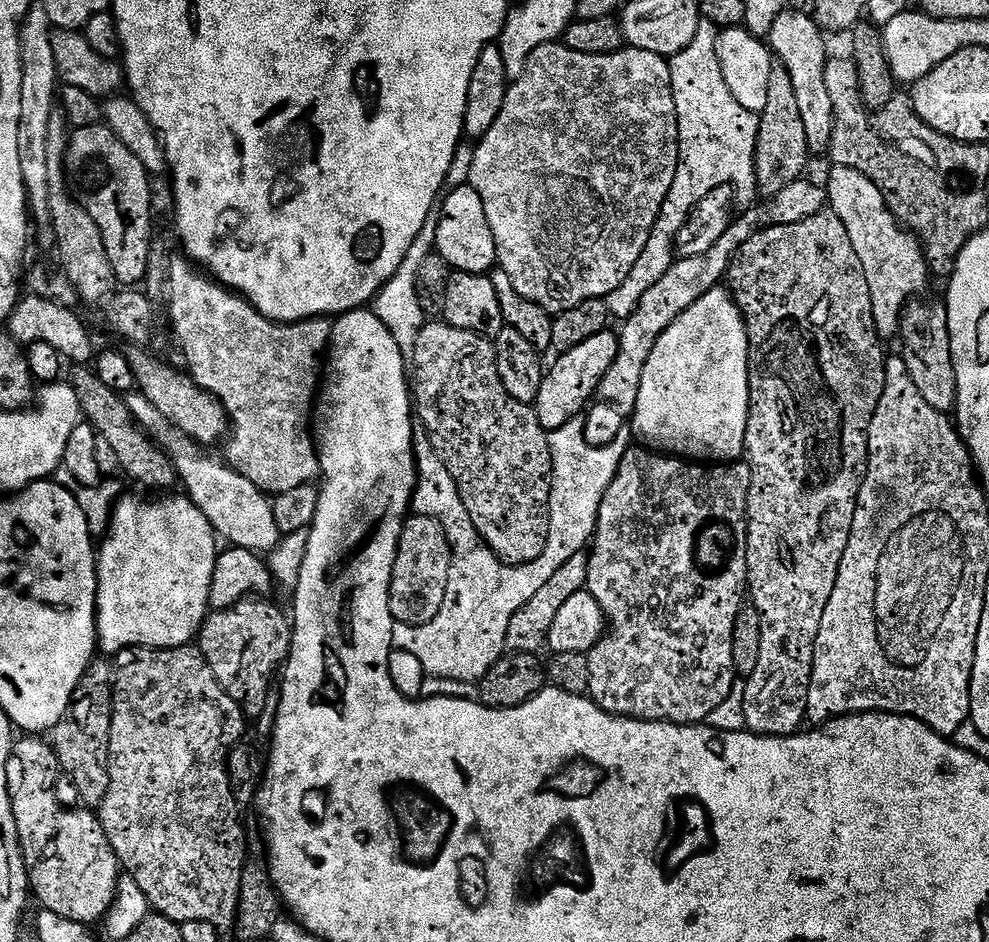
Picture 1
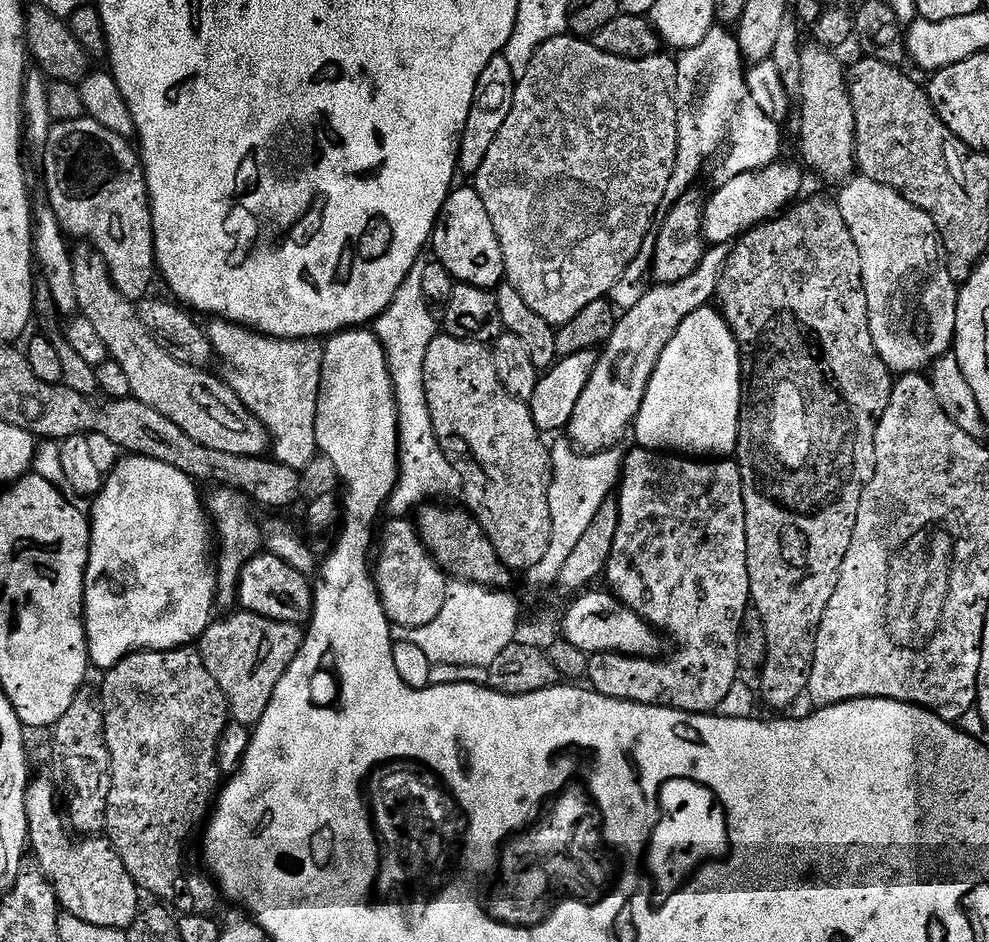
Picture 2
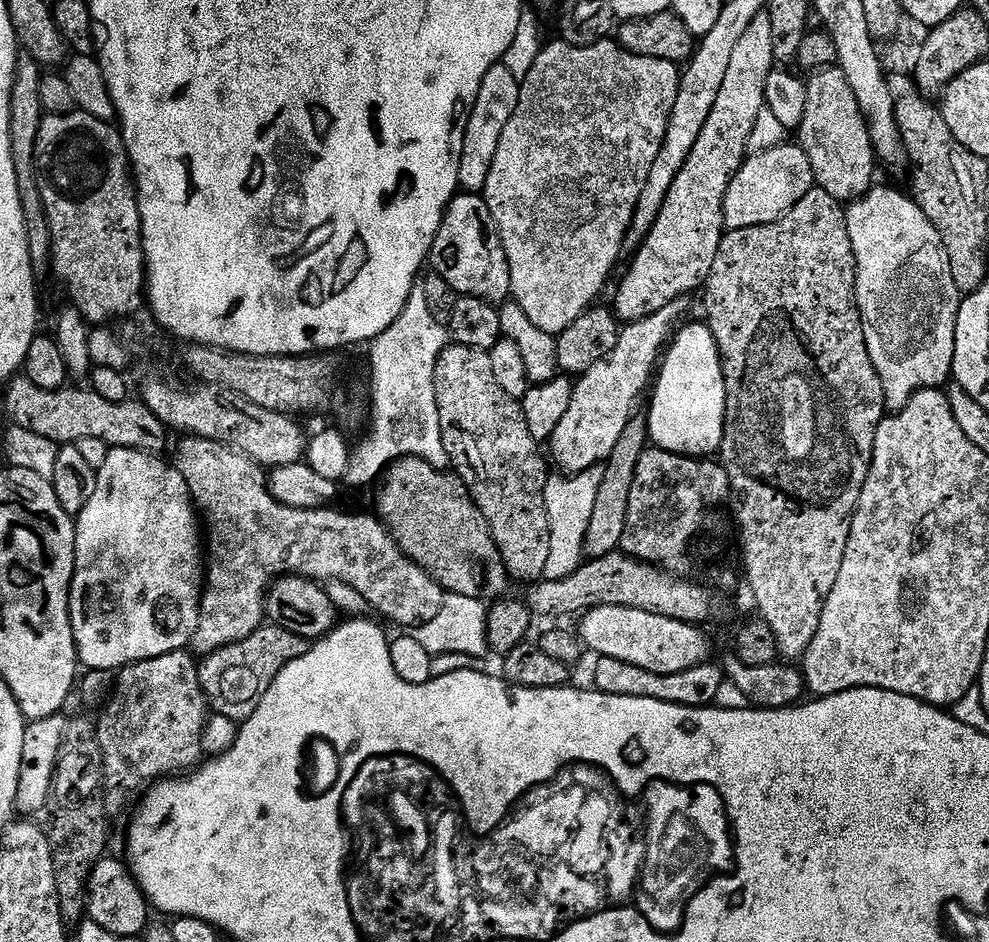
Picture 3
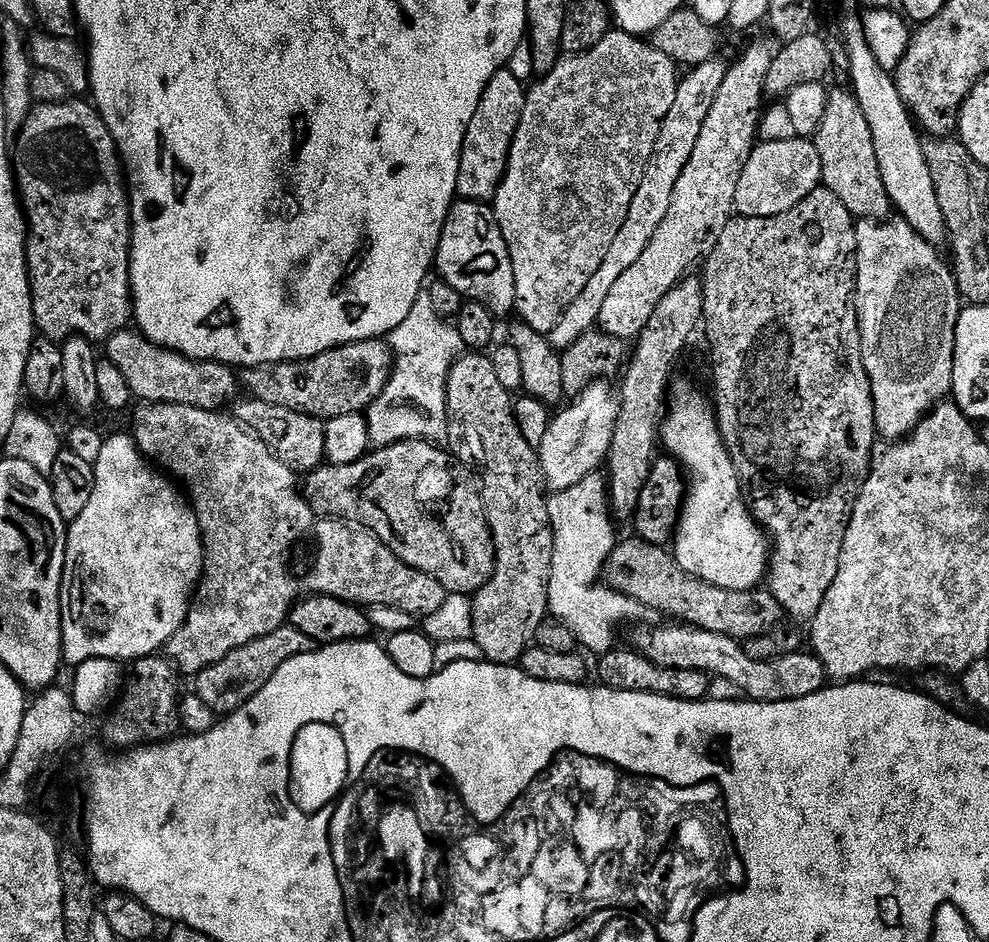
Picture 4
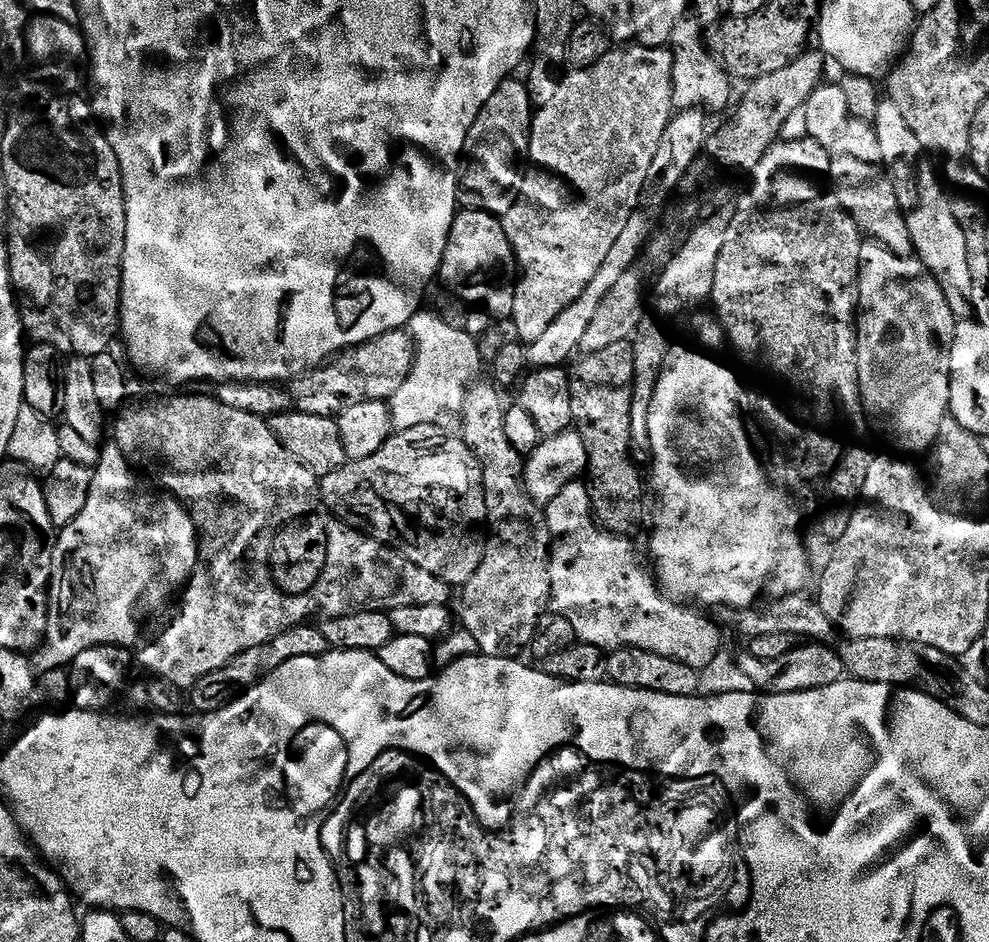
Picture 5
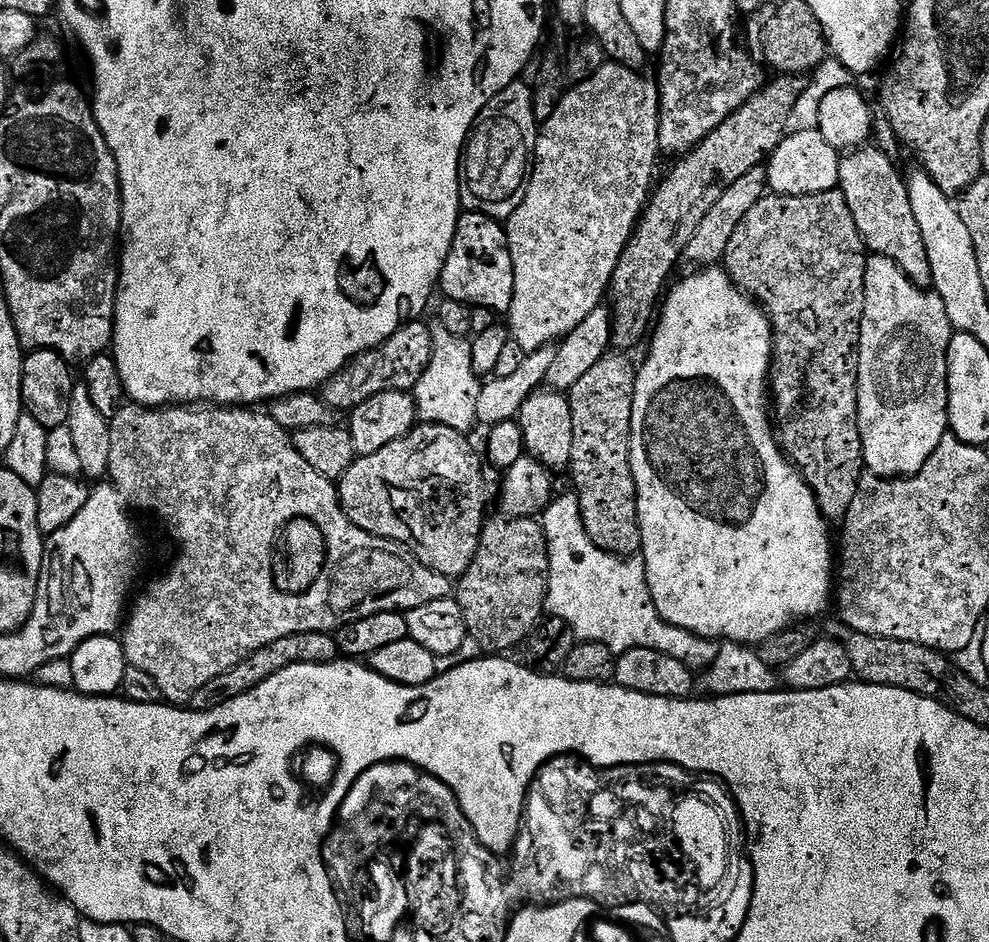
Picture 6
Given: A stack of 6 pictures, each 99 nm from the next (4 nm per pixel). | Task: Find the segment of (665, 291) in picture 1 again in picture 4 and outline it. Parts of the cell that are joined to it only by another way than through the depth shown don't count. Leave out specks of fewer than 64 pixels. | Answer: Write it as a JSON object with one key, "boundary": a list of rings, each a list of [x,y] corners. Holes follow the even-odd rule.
{"boundary":[[[608,382],[592,384],[569,403],[572,404],[569,408],[561,407],[561,412],[552,416],[546,438],[542,438],[538,449],[540,472],[549,493],[570,490],[570,486],[582,482],[591,472],[601,471],[607,461],[620,409],[617,389],[610,385]]]}

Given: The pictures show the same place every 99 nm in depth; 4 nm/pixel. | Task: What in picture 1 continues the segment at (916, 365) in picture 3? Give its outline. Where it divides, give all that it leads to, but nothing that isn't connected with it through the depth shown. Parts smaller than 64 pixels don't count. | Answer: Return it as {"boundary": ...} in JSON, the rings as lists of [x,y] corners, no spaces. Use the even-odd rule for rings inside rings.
{"boundary":[[[853,168],[831,169],[826,181],[828,204],[832,213],[838,216],[854,242],[854,254],[862,262],[866,274],[866,286],[870,286],[870,302],[876,323],[876,331],[881,337],[895,337],[900,330],[900,320],[905,308],[930,281],[928,260],[917,237],[909,232],[896,215],[886,206],[878,186]]]}

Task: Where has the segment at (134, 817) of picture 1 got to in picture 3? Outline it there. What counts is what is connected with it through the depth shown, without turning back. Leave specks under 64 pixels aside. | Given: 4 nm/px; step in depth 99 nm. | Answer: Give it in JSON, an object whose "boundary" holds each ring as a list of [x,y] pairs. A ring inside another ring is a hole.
{"boundary":[[[187,651],[127,664],[119,669],[114,684],[114,691],[100,713],[105,712],[96,724],[109,789],[139,793],[149,782],[187,773],[201,763],[202,730],[210,715],[210,705],[200,685],[197,661]]]}

